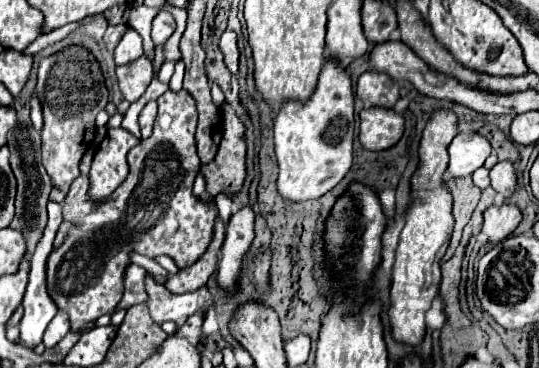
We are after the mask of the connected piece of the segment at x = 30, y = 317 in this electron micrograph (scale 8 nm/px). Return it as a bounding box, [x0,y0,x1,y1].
[18,200,62,350]

